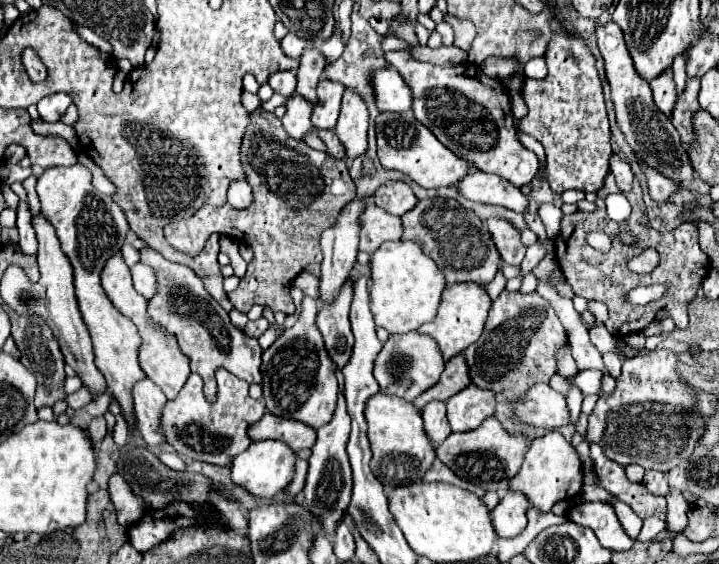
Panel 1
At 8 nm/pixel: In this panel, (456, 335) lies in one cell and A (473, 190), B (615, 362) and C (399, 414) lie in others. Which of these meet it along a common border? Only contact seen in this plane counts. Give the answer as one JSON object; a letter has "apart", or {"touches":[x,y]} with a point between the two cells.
{"A":"apart","B":"apart","C":"apart"}

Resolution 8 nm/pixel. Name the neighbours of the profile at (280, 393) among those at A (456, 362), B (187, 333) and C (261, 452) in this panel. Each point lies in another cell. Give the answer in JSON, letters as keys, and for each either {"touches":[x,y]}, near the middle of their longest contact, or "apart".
{"A":"apart","B":{"touches":[259,368]},"C":"apart"}

